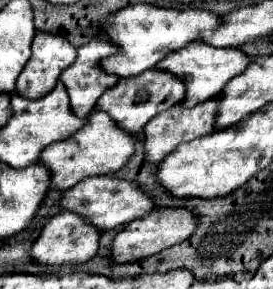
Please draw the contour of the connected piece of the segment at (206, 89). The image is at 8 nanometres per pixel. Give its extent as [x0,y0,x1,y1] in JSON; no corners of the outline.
[156,43,250,107]

